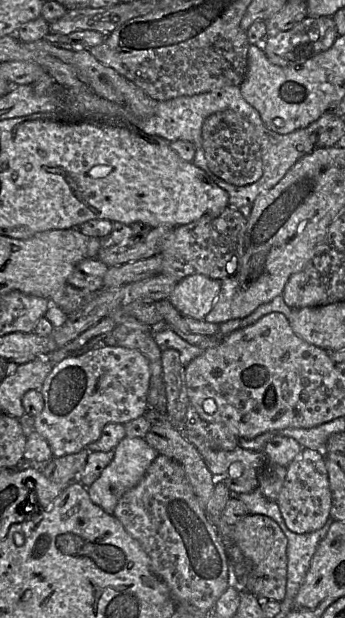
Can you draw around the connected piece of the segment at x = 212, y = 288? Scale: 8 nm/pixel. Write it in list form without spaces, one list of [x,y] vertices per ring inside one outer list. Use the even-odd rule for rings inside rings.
[[[202,274],[190,275],[178,282],[168,297],[183,316],[205,320],[221,289],[221,280]]]

